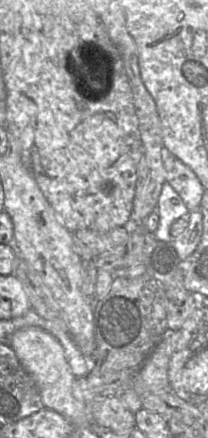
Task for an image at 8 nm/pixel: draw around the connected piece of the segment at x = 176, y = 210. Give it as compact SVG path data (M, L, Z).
M168 182L162 186L156 212L159 214L159 226L153 233L154 237L166 243L173 242L173 237L170 235L171 225L181 217L188 217L189 210Z

